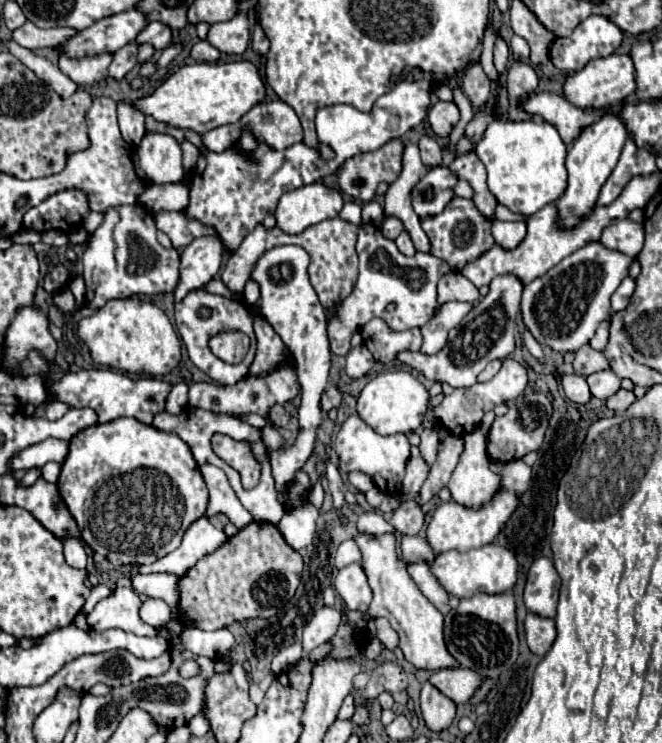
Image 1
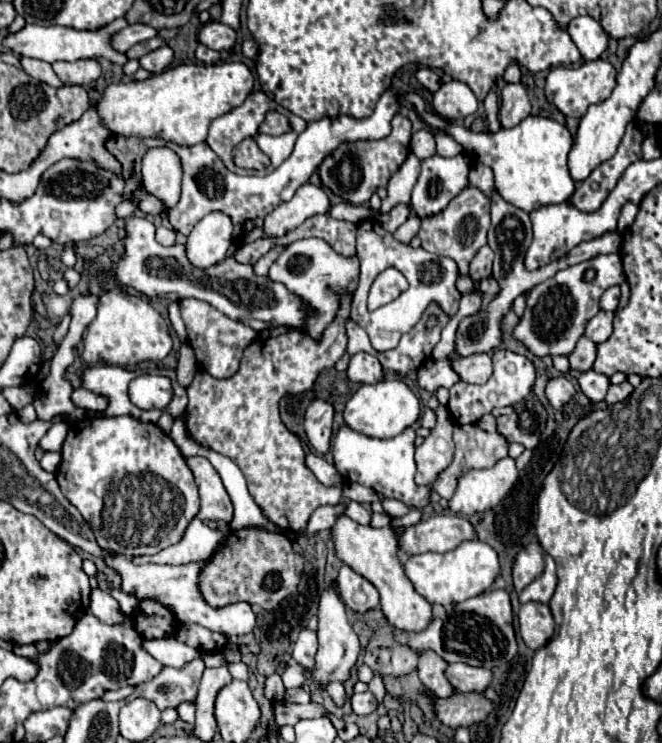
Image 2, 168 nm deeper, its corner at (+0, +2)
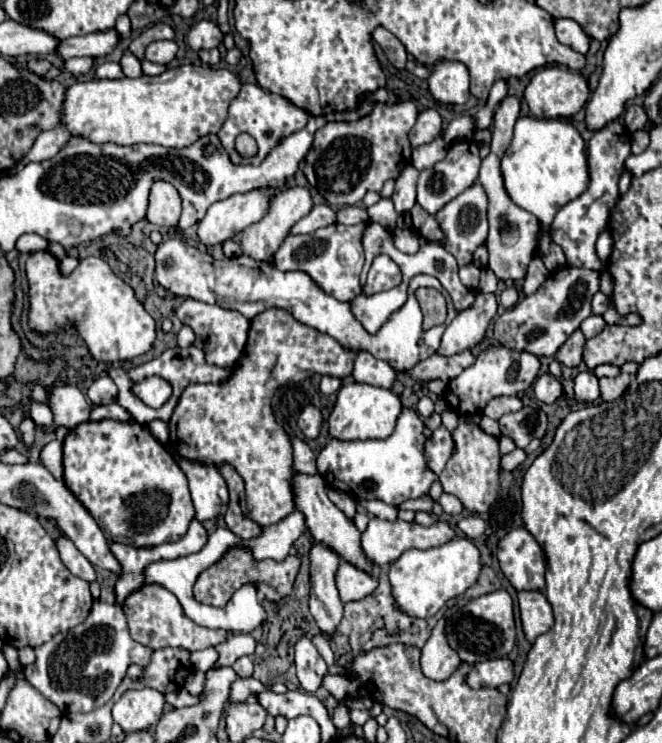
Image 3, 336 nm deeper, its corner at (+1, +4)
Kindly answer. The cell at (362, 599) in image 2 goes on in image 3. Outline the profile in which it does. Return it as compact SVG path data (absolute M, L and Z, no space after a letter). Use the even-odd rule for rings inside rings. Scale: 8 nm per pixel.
M342 561L336 571L336 585L340 591L342 603L348 603L348 601L360 601L368 597L378 587L378 581L372 575Z

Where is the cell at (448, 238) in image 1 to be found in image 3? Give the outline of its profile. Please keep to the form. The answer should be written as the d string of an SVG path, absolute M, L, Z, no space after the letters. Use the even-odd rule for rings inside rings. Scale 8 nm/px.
M476 181L472 187L468 187L464 193L460 193L458 197L454 197L450 203L446 203L434 217L440 225L440 231L444 233L442 237L442 247L452 253L458 261L460 267L470 265L472 263L472 253L476 251L478 245L482 245L486 241L488 235L488 223L486 223L486 193L482 189L482 185Z

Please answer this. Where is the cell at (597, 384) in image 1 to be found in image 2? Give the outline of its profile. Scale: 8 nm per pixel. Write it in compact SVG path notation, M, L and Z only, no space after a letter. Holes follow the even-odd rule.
M593 369L591 371L585 371L579 375L579 387L581 391L591 399L591 401L603 401L607 389L609 389L609 377L601 375L601 373L595 373Z

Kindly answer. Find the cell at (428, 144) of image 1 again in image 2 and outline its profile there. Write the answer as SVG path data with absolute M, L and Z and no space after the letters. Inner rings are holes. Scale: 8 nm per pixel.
M419 129L411 137L411 153L417 155L417 159L433 157L435 155L435 139L433 133L427 129Z

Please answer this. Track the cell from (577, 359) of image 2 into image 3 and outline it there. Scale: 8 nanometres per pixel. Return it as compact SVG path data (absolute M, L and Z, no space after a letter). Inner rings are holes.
M574 331L568 341L558 349L556 357L562 365L566 367L578 367L582 363L582 351L584 351L584 343L586 343L586 337L582 335L582 331Z

